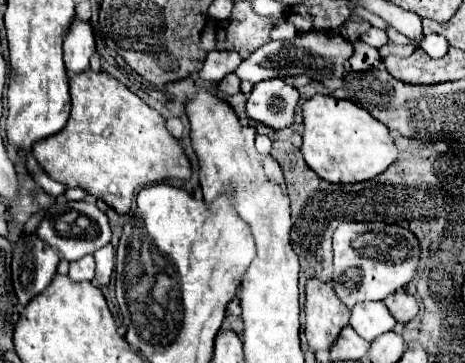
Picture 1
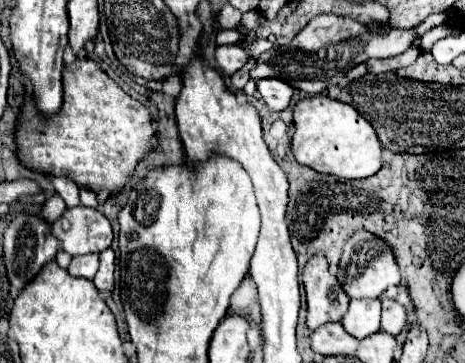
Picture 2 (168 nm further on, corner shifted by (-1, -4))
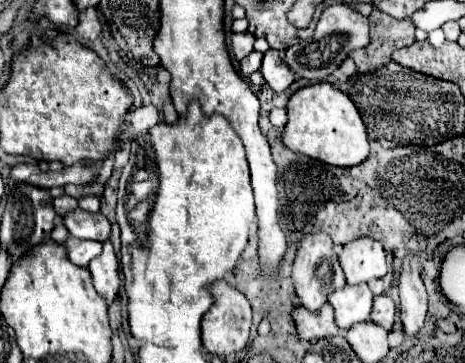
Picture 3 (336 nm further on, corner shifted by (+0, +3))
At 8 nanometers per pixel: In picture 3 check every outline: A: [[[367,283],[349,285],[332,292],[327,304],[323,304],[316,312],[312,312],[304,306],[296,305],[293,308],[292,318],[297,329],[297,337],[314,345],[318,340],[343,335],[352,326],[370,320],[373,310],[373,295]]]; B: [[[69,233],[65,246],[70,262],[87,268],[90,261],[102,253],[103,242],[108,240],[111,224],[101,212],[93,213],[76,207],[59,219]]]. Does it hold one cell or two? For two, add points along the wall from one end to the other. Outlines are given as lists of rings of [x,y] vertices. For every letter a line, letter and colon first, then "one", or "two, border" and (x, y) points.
A: two, border (329, 302), (329, 306), (333, 311), (334, 322), (343, 332)
B: two, border (69, 237), (94, 239), (102, 243)

